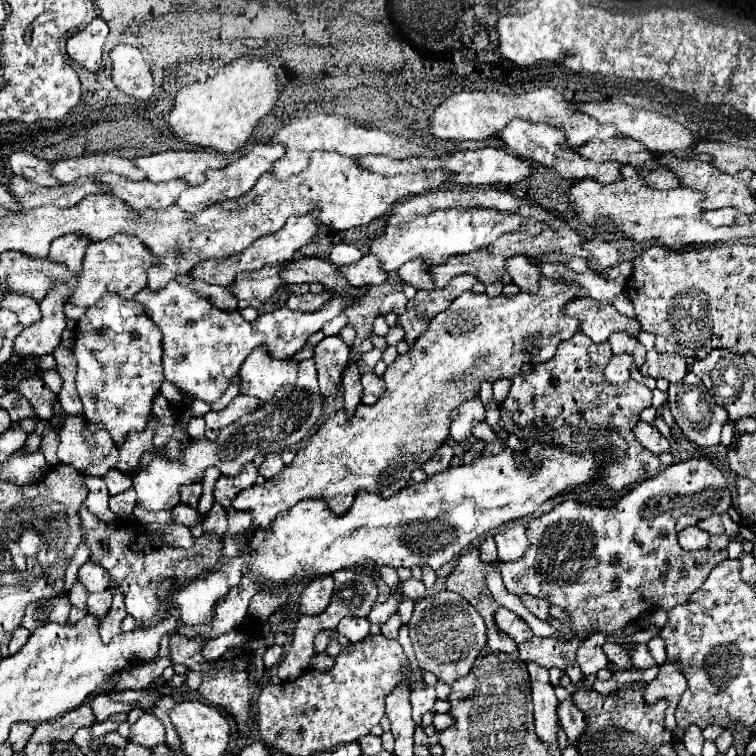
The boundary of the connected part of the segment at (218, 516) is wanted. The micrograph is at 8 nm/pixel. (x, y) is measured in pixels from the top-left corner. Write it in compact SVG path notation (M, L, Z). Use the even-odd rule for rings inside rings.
M216 502L212 506L212 510L208 512L206 520L204 520L204 530L218 530L218 532L226 532L228 528L228 516L226 516L226 510Z

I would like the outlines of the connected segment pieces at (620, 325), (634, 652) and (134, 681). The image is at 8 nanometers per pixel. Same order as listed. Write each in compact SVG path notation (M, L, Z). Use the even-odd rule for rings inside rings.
M576 298L572 300L564 312L576 320L580 320L580 330L590 336L596 344L606 342L612 332L630 332L638 334L638 322L622 316L612 304L598 302L594 298Z
M630 644L630 658L632 658L634 668L638 668L638 670L646 670L656 664L654 658L650 656L646 644Z
M162 640L158 660L152 660L150 664L138 664L138 668L130 668L130 672L124 672L118 680L118 690L130 688L130 690L144 690L152 686L156 678L162 676L164 668L170 666L170 652L168 652L168 640Z

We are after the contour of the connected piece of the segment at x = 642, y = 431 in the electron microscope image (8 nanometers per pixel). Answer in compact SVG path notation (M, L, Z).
M638 420L636 424L634 424L634 436L636 436L636 440L640 442L640 444L644 444L650 452L654 452L656 456L660 456L662 452L670 452L672 448L670 448L670 442L668 442L668 438L664 438L652 424L648 424L648 422L642 422L642 420Z

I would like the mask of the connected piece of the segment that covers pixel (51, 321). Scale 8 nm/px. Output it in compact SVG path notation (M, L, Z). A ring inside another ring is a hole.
M56 282L44 300L40 302L42 318L32 326L24 328L14 340L14 354L18 356L44 356L60 344L62 332L66 328L64 306L68 302L70 289L66 283Z

